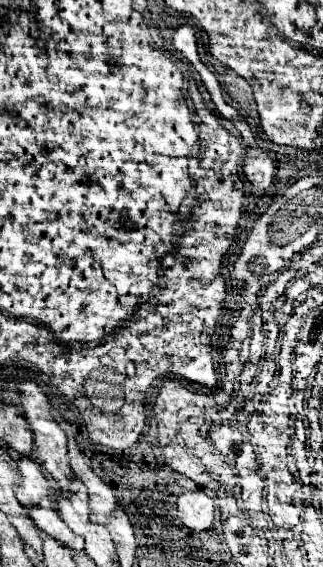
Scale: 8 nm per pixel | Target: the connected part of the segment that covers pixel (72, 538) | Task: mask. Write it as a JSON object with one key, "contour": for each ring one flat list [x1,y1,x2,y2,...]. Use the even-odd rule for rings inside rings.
{"contour":[[29,504,27,510,29,510,29,518,35,522,35,526,39,530,57,538,59,542,63,542,71,550,83,550,83,538,73,534,69,530,69,526,57,516,57,512,53,508,41,506,41,504]]}

